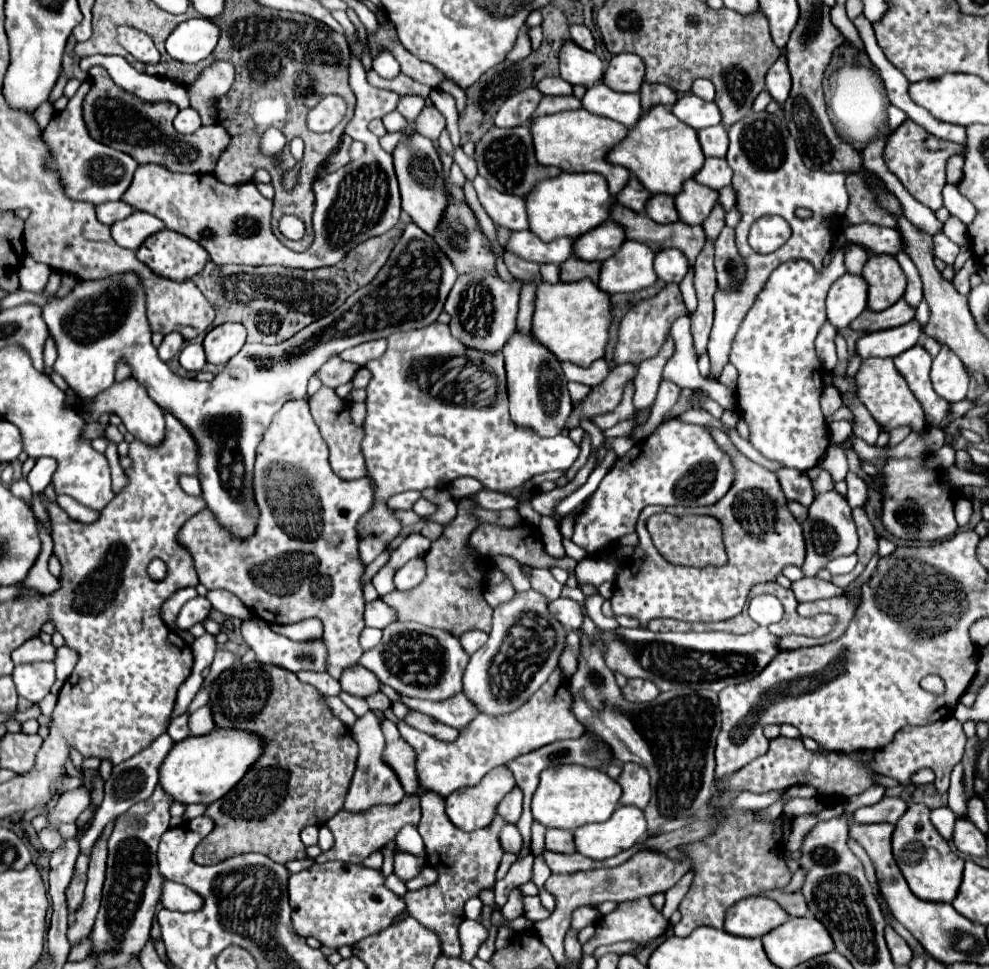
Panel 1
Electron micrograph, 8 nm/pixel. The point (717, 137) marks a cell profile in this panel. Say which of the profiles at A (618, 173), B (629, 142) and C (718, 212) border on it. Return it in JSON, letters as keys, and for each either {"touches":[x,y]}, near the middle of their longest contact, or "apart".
{"A":"apart","B":{"touches":[700,144]},"C":"apart"}

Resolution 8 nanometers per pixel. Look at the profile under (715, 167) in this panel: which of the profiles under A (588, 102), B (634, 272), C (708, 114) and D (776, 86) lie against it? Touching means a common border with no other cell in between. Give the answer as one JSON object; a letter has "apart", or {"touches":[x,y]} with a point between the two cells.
{"A":"apart","B":"apart","C":"apart","D":"apart"}

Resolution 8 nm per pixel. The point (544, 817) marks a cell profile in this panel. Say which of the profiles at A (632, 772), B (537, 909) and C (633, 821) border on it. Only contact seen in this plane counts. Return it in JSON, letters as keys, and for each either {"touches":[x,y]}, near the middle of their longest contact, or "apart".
{"A":{"touches":[621,791]},"B":"apart","C":{"touches":[596,822]}}

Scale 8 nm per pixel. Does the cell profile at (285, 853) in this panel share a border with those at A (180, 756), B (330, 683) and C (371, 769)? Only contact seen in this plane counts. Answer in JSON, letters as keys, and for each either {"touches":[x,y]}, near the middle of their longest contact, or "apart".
{"A":{"touches":[250,766]},"B":{"touches":[311,685]},"C":{"touches":[355,766]}}

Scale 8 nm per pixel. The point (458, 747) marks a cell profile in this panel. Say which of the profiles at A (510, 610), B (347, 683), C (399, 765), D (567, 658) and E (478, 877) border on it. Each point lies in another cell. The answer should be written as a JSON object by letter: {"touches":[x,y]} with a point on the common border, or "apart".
{"A":{"touches":[524,702]},"B":"apart","C":{"touches":[414,753]},"D":{"touches":[562,675]},"E":{"touches":[435,792]}}

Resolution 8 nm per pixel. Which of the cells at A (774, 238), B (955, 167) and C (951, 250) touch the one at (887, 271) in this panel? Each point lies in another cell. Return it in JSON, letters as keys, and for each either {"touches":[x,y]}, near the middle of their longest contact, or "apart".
{"A":"apart","B":"apart","C":"apart"}

